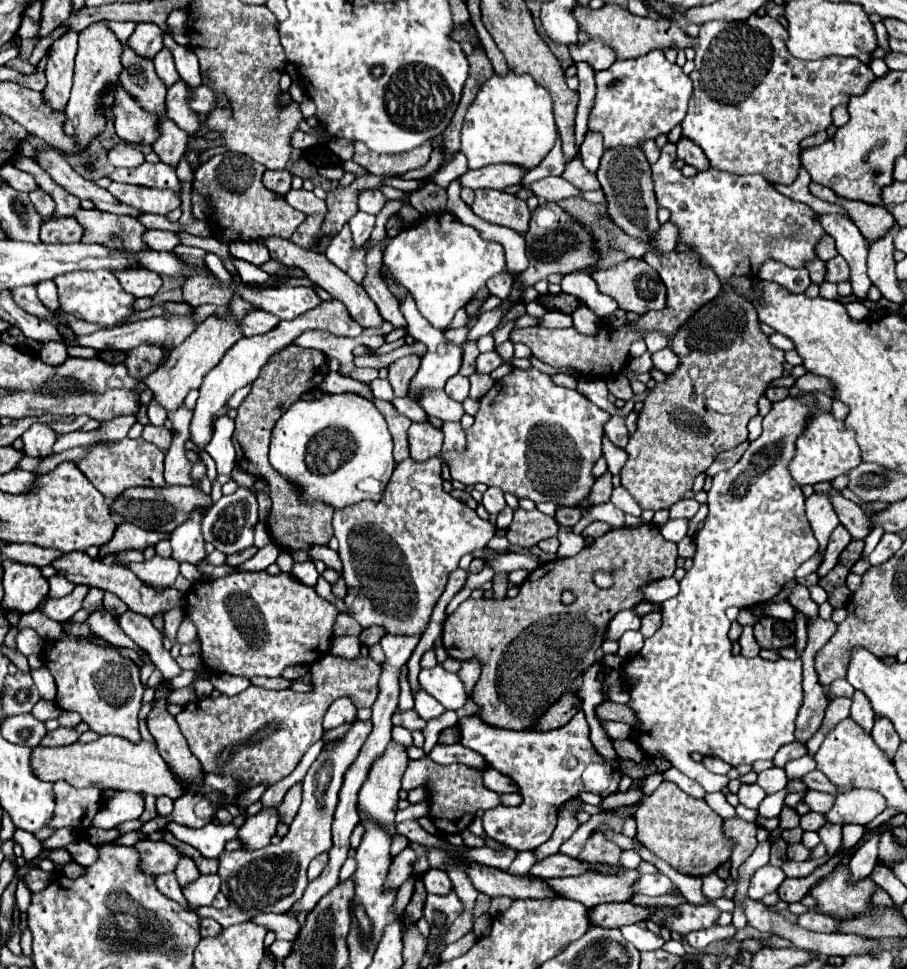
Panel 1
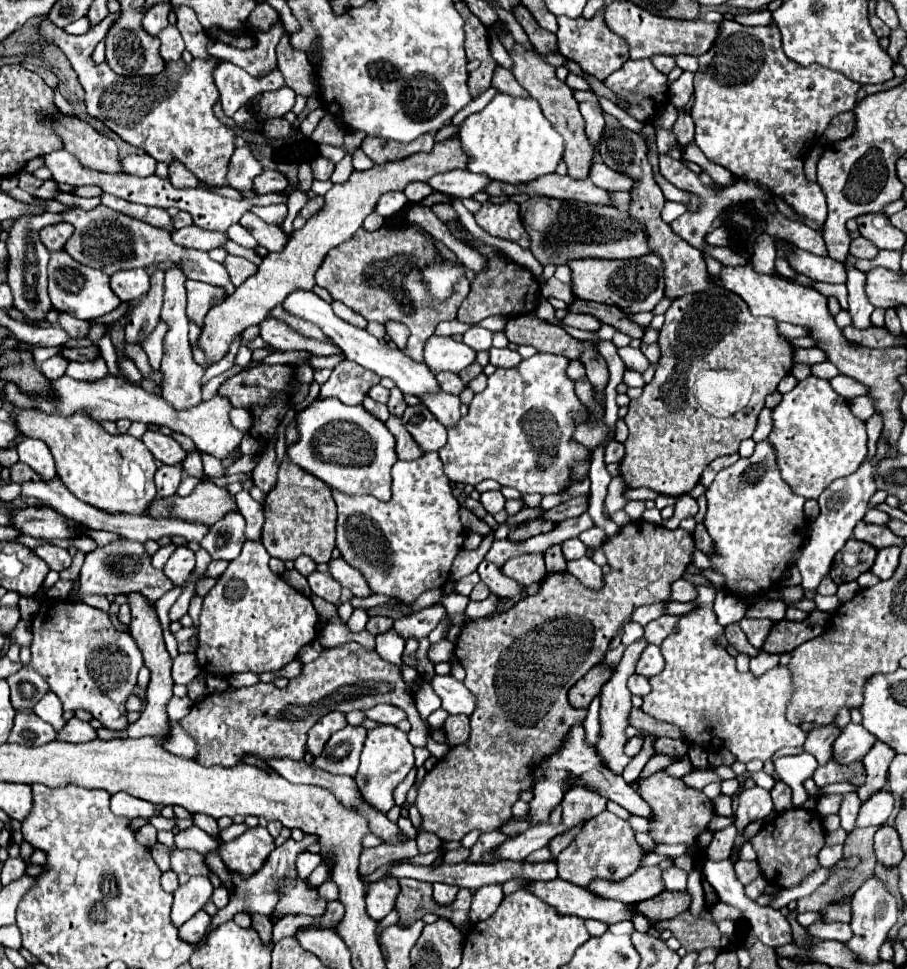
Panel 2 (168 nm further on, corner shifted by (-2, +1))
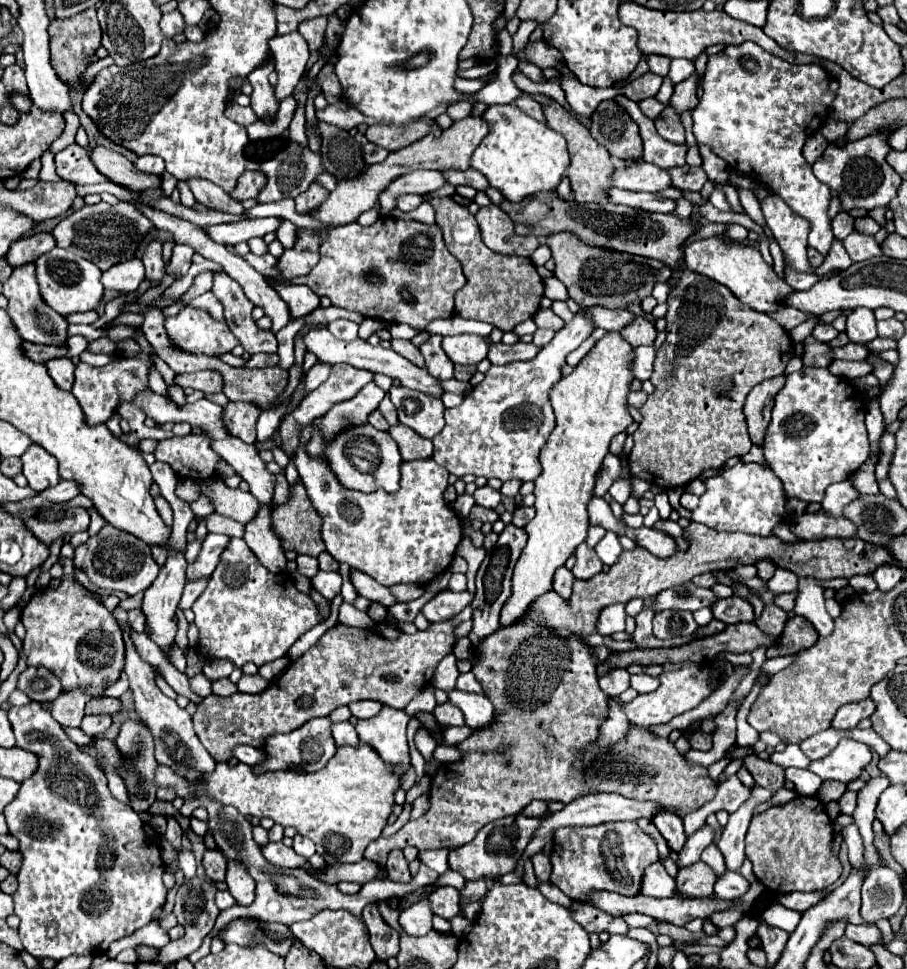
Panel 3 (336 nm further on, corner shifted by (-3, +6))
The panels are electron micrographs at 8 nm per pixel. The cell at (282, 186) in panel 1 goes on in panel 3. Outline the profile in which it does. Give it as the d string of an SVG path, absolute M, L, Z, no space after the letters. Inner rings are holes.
M245 171L239 179L237 179L237 185L235 189L229 193L231 199L235 201L245 201L245 199L253 199L255 193L259 193L259 189L263 187L263 181L265 177L257 171Z

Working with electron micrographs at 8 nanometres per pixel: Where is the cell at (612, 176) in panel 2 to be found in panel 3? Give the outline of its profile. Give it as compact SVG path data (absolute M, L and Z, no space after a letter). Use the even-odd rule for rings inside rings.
M639 161L631 165L621 165L613 173L613 187L627 189L627 191L649 191L649 193L659 193L663 189L673 187L671 175L651 163Z

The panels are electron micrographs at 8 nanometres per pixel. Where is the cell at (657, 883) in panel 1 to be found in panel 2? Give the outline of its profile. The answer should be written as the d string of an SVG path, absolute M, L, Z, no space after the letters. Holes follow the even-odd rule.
M676 866L668 868L662 872L662 882L664 882L664 890L668 892L684 892L686 890L686 878L688 874Z

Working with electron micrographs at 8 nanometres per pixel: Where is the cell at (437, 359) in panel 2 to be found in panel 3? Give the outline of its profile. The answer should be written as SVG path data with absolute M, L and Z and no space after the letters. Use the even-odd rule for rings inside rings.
M463 333L455 337L443 337L443 349L453 363L477 365L487 357L487 339L473 333Z

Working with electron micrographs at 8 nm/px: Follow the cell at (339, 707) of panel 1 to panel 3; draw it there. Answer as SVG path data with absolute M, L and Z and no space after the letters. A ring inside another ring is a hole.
M319 717L319 719L311 719L307 723L303 723L301 727L297 727L291 733L277 733L265 739L263 745L265 751L265 759L257 765L253 765L253 771L259 773L267 773L267 771L295 771L297 767L301 767L305 773L315 773L319 769L323 769L327 765L327 761L335 755L337 745L331 737L331 719L329 717Z

